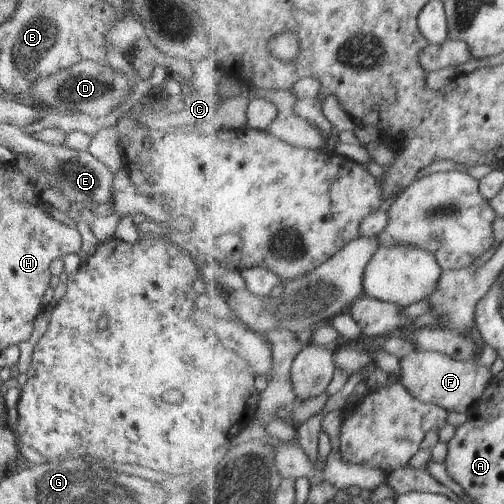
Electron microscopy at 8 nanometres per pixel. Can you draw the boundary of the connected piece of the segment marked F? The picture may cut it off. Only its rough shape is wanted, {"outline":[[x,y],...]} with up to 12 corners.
{"outline":[[406,346],[399,382],[468,414],[494,377],[479,361]]}

